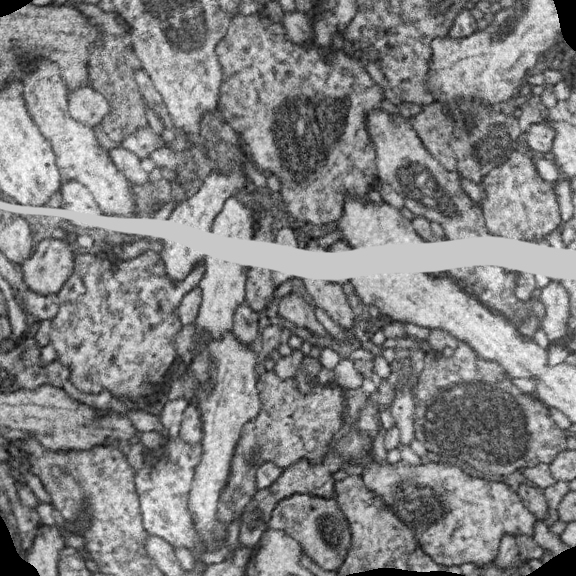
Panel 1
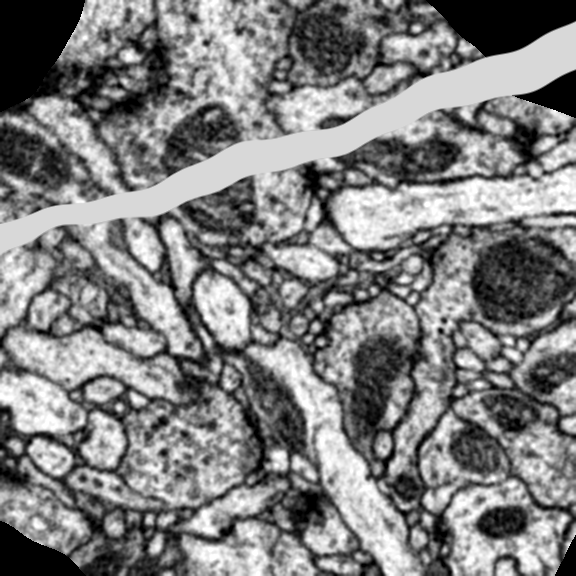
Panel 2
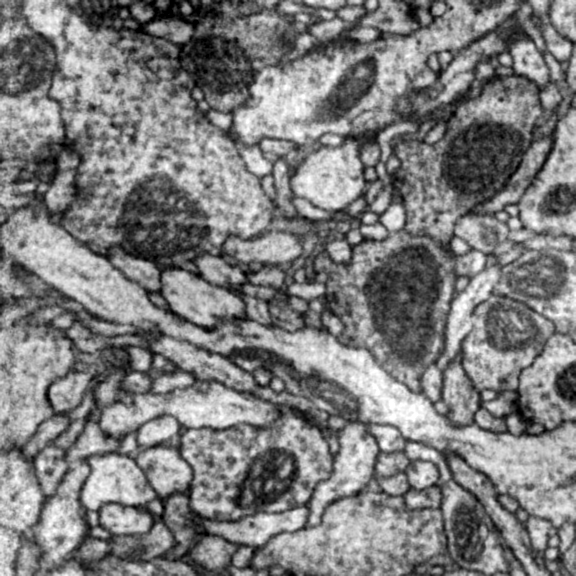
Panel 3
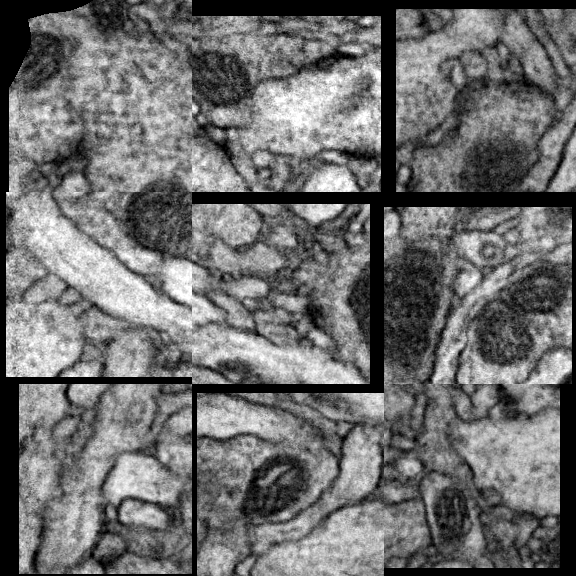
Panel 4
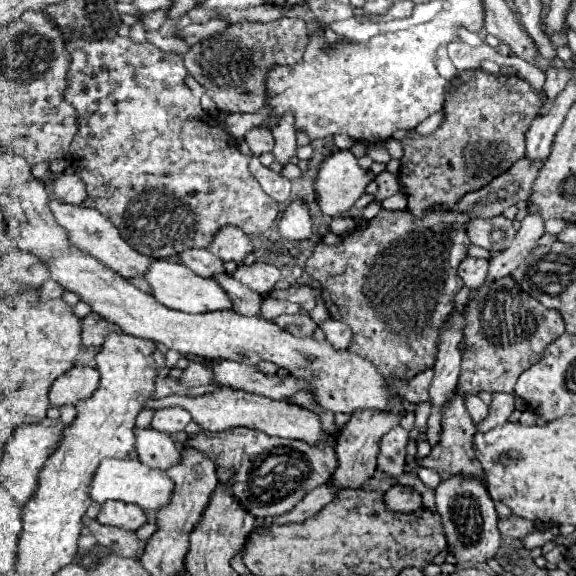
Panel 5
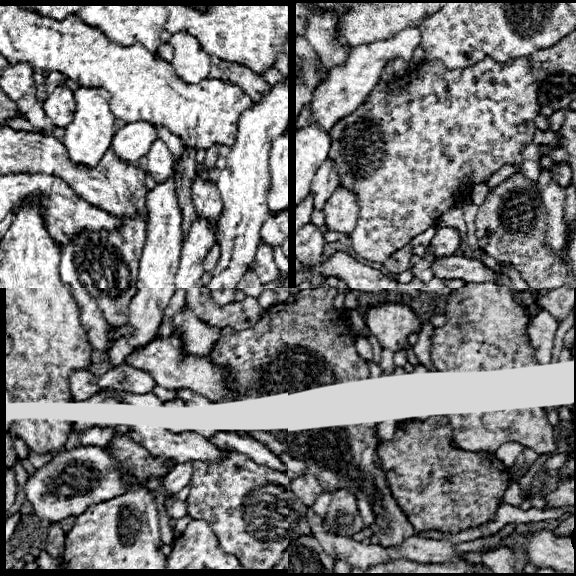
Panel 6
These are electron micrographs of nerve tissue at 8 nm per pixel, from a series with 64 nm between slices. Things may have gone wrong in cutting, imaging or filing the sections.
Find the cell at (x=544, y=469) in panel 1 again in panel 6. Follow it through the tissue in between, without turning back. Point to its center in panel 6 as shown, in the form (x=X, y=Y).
(x=500, y=561)

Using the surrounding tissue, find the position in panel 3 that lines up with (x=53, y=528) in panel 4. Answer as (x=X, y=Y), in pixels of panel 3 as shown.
(x=34, y=531)

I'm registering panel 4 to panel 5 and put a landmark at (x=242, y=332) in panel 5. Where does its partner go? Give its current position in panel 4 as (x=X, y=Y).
(x=228, y=344)

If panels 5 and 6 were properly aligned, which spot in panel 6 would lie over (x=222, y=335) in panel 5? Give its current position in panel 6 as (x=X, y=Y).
(x=240, y=213)

